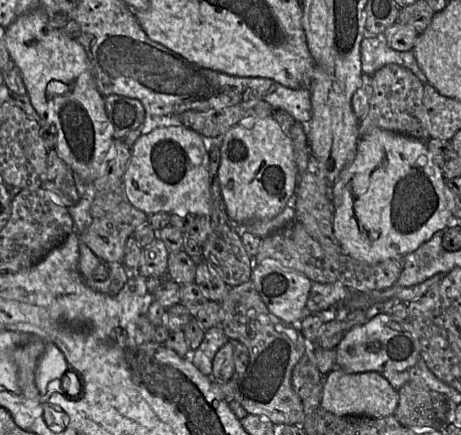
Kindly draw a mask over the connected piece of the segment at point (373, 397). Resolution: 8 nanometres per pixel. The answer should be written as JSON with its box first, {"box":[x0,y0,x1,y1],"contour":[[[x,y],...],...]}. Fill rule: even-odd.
{"box":[320,368,398,417],"contour":[[[335,368],[323,376],[320,407],[338,416],[385,417],[394,415],[398,404],[398,393],[378,372],[349,374]]]}

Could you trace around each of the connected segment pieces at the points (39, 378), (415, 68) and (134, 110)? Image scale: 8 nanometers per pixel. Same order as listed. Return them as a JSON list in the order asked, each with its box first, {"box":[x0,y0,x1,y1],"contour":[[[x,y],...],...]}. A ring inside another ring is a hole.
[{"box":[35,343,71,394],"contour":[[[53,343],[47,345],[47,349],[43,352],[43,359],[40,366],[37,366],[35,382],[40,394],[47,393],[47,386],[55,379],[65,378],[65,374],[71,371],[63,353]]]},{"box":[361,29,429,84],"contour":[[[366,29],[361,43],[361,63],[364,74],[373,75],[388,64],[396,64],[410,70],[423,84],[429,84],[413,51],[394,50],[388,46],[383,34],[371,34]]]},{"box":[104,95,146,140],"contour":[[[109,95],[104,97],[104,105],[107,117],[113,127],[114,140],[123,140],[131,131],[141,129],[146,119],[145,108],[137,99],[119,95]]]}]

